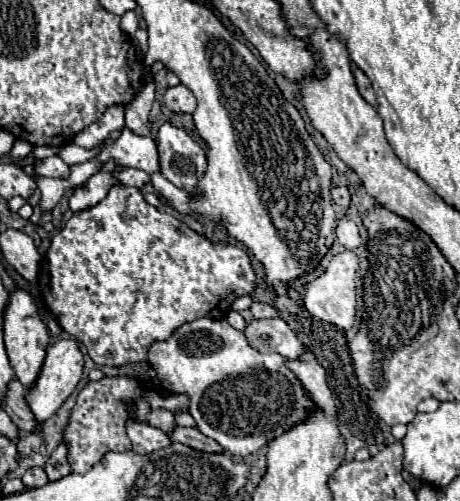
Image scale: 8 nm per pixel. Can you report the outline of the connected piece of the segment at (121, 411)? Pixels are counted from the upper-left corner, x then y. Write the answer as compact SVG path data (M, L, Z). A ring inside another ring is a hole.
M111 376L103 378L99 382L87 382L87 386L79 392L75 406L69 414L69 422L63 430L63 442L67 446L67 460L73 468L73 472L87 472L93 464L97 464L105 452L127 452L131 450L125 426L127 418L133 416L135 420L141 420L145 424L153 424L155 428L169 434L177 424L173 420L173 414L169 410L153 410L143 388L135 378L127 376Z

